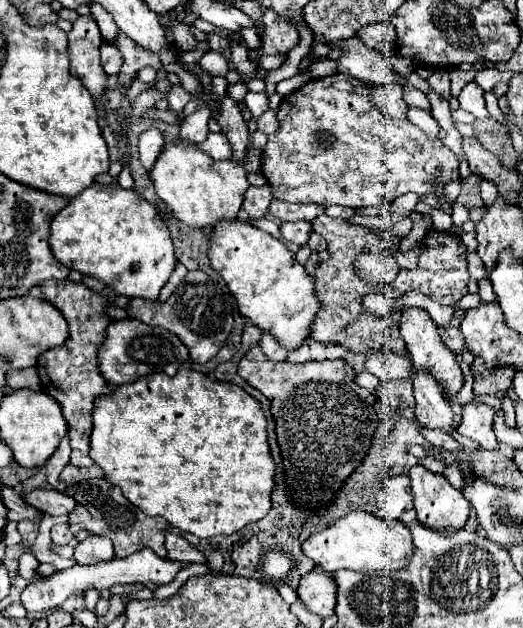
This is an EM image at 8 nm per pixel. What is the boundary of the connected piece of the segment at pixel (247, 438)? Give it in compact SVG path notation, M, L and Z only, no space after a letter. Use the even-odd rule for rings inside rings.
M180 367L174 377L168 377L166 373L156 373L156 375L146 375L144 379L138 379L128 385L118 385L112 393L100 395L94 399L94 409L92 409L92 435L90 435L90 457L96 465L104 469L104 477L122 489L124 497L130 499L136 507L140 507L146 515L160 515L164 517L170 525L178 527L180 531L192 533L200 539L214 537L214 535L232 535L246 527L248 523L254 523L262 519L270 507L270 493L274 489L274 471L276 465L270 457L270 447L266 441L266 417L262 413L260 403L248 395L244 389L232 385L232 383L222 383L222 381L212 381L208 375L202 375L194 369Z

